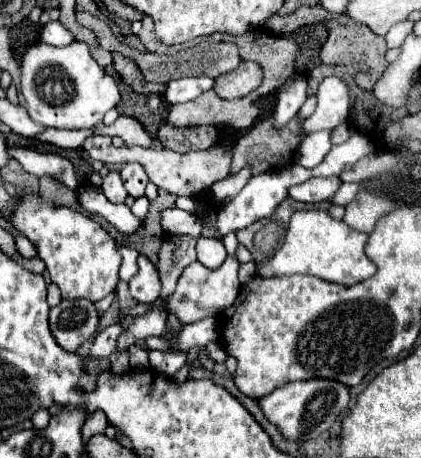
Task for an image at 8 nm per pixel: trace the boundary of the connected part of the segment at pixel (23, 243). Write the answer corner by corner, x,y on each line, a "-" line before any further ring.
18,235
16,237
16,247
18,247
18,251
24,255
24,257
36,257
36,245
28,239
28,237
24,237
24,235

